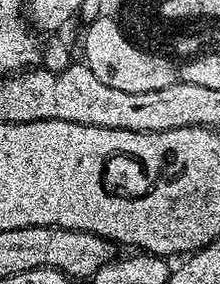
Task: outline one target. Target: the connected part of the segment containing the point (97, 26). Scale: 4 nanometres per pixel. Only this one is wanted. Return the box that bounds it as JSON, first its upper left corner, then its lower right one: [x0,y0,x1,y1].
[83,17,179,93]

